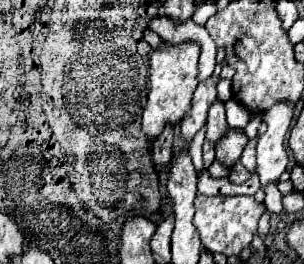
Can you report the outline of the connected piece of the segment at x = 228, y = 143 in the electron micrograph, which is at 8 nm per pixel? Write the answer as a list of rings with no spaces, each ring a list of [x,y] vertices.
[[[230,128],[230,130],[214,144],[214,148],[216,148],[216,160],[222,162],[224,166],[232,166],[232,164],[240,158],[240,154],[242,154],[242,150],[244,150],[246,144],[248,144],[246,134]]]

